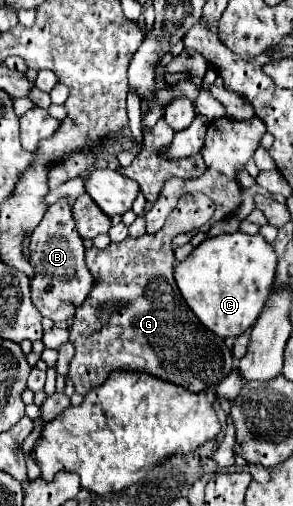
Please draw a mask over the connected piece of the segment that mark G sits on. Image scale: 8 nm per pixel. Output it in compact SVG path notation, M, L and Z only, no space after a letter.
M187 194L179 200L177 208L169 214L165 226L157 234L145 234L141 238L127 236L123 242L111 242L103 250L95 246L85 250L85 262L95 278L95 286L83 306L77 310L71 326L69 342L75 346L75 356L69 364L69 376L75 384L75 392L87 394L89 390L101 386L113 370L147 372L161 380L183 386L191 392L203 392L209 386L217 386L223 378L231 374L231 370L235 368L233 352L227 348L223 338L207 330L187 308L173 280L173 238L177 234L197 230L197 226L205 226L213 216L213 210L215 204L205 194Z

